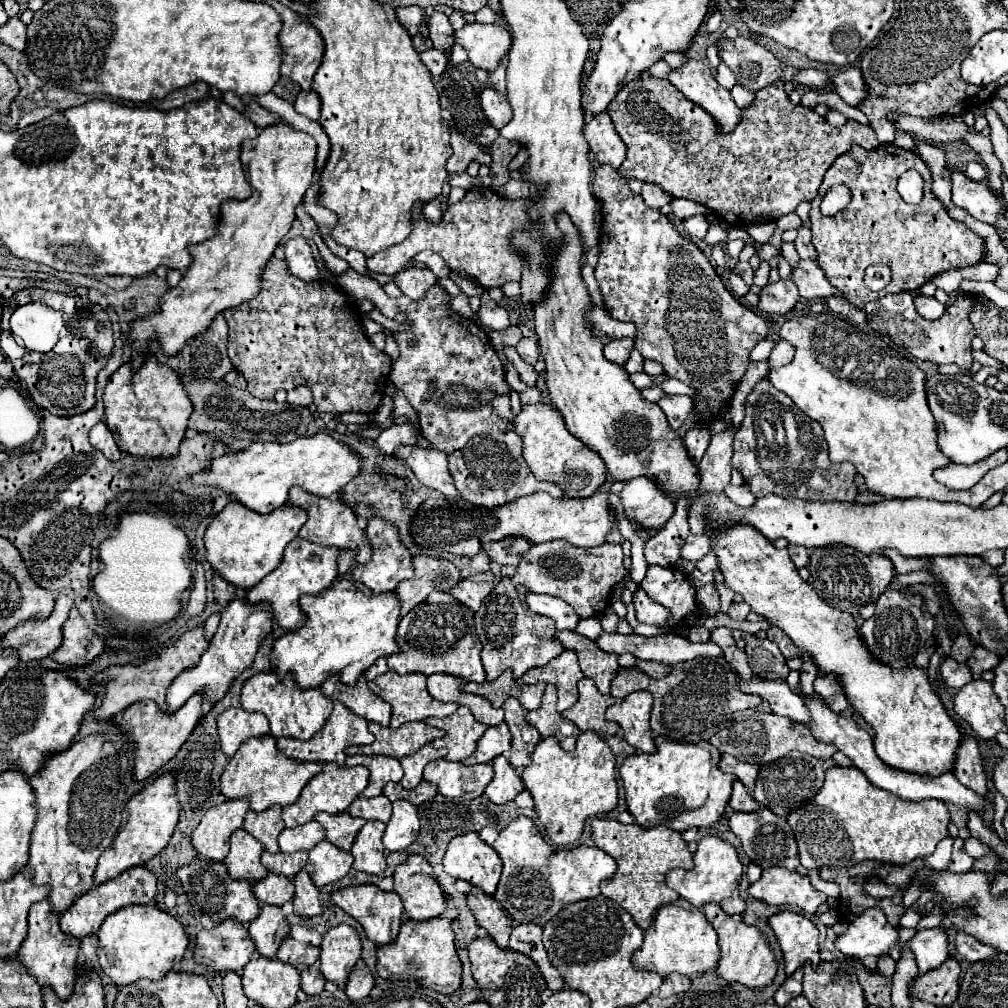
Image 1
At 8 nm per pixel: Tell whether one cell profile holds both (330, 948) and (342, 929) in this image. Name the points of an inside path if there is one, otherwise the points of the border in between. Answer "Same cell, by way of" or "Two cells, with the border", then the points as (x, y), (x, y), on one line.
Same cell, by way of (329, 948), (327, 941)

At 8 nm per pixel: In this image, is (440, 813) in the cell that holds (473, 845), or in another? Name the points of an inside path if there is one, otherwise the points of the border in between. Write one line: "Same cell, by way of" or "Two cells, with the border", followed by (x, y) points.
Two cells, with the border (456, 879), (450, 877), (443, 868), (442, 861), (447, 844), (455, 836), (472, 831), (479, 833)

